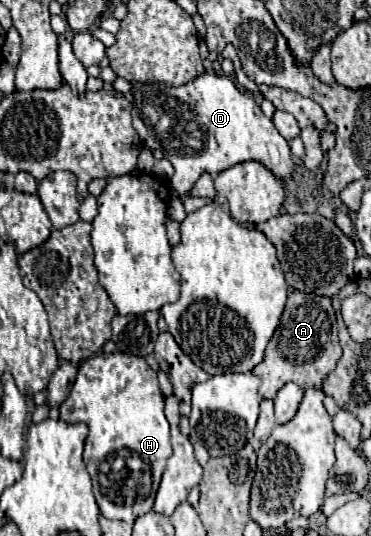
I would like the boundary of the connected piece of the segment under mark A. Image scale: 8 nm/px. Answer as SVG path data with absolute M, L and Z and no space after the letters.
M290 290L286 310L272 340L266 346L264 360L252 370L262 380L260 396L272 400L276 392L288 382L294 382L304 390L310 386L320 386L324 376L336 366L340 352L342 348L338 344L332 300L326 296L308 296L304 292Z

